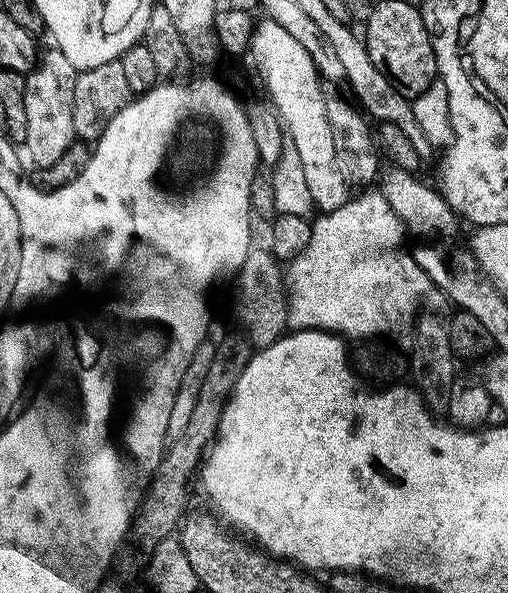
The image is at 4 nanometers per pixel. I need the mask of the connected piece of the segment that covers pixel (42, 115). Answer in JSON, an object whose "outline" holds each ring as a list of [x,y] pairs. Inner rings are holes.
{"outline":[[[52,51],[40,58],[39,64],[25,79],[23,107],[27,111],[27,131],[23,142],[29,148],[29,157],[41,171],[56,166],[60,157],[74,148],[77,131],[73,118],[73,92],[78,70],[61,52]]]}

